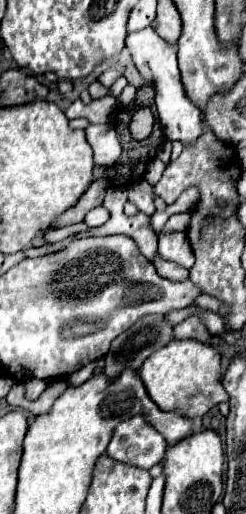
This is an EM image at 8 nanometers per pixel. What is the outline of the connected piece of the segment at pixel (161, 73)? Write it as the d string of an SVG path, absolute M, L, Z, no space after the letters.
M152 26L138 30L134 34L128 34L126 48L132 54L134 64L140 70L140 74L156 88L156 110L158 110L160 124L162 124L166 138L172 142L178 140L184 146L194 144L202 136L202 112L196 104L190 102L190 98L184 92L178 62L176 62L176 48L164 42Z

